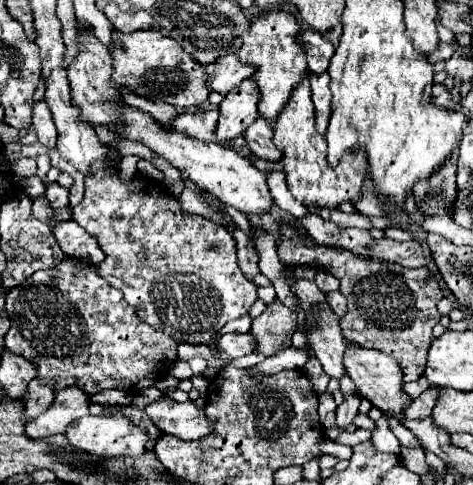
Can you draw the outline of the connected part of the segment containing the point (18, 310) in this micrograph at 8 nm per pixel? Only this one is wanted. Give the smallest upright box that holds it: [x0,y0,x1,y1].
[6,259,178,393]

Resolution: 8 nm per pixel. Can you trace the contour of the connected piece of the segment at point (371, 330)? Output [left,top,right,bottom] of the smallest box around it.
[278,227,444,381]

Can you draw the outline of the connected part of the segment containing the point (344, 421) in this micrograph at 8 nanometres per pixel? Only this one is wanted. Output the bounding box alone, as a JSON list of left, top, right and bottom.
[336,397,360,429]

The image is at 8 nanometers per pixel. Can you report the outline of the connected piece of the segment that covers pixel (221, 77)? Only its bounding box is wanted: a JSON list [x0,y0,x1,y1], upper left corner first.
[206,53,255,95]

